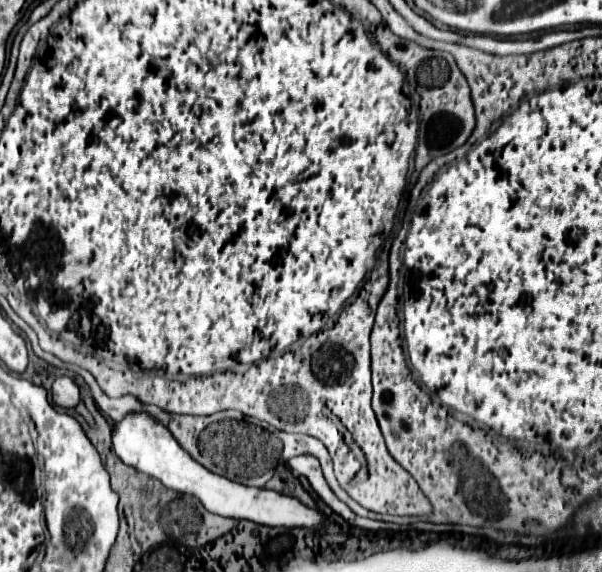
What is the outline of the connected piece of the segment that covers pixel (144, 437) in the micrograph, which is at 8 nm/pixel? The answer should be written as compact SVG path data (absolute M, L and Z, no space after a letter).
M143 411L127 413L121 421L113 425L111 443L113 443L113 453L123 463L159 479L167 489L197 497L203 503L203 507L215 515L247 519L267 527L287 527L287 529L303 527L311 531L319 531L325 527L325 515L317 509L305 507L301 501L295 501L295 497L269 489L239 485L227 477L211 473L195 459L191 459L189 453L175 441L171 431L163 423L159 423L159 419L153 419L149 413Z

